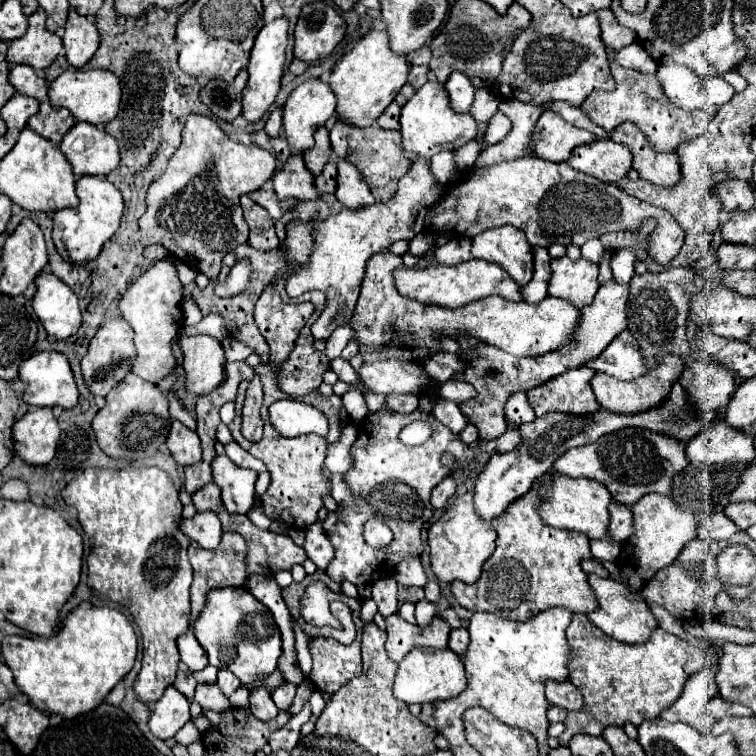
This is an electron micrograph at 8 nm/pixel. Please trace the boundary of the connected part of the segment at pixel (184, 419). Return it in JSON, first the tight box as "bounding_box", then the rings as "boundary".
{"bounding_box":[168,392,196,428],"boundary":[[[168,392],[168,402],[170,402],[170,416],[180,420],[182,424],[186,424],[188,428],[196,428],[196,420],[192,418],[192,414],[186,410],[186,406],[182,404],[182,400],[174,394],[174,392]]]}

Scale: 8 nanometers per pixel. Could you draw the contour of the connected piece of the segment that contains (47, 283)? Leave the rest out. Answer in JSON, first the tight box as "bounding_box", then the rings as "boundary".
{"bounding_box":[32,272,82,340],"boundary":[[[42,272],[36,278],[36,286],[38,292],[34,294],[32,308],[48,336],[56,340],[74,336],[82,324],[82,312],[74,290],[52,272]]]}

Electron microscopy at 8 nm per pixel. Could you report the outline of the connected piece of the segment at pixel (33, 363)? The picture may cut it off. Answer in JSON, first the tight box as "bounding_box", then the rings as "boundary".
{"bounding_box":[20,352,78,408],"boundary":[[[36,352],[24,364],[20,364],[20,380],[24,384],[24,402],[30,406],[64,406],[74,408],[78,404],[78,388],[74,374],[64,354],[60,352]]]}

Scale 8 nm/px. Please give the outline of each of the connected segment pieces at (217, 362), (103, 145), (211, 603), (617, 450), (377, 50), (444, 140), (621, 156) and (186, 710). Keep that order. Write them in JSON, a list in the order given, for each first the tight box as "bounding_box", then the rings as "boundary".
[{"bounding_box":[178,334,226,394],"boundary":[[[198,334],[198,336],[182,336],[178,346],[184,352],[182,368],[186,372],[186,388],[194,394],[208,394],[216,390],[224,380],[226,356],[222,342]]]},{"bounding_box":[60,122,120,176],"boundary":[[[76,122],[60,142],[76,176],[108,176],[120,164],[118,142],[106,130],[88,122]]]},{"bounding_box":[194,588,282,686],"boundary":[[[216,588],[208,594],[208,604],[198,616],[194,636],[206,650],[208,660],[218,670],[230,670],[242,684],[254,686],[270,676],[282,654],[280,630],[274,622],[272,612],[260,604],[248,588]]]},{"bounding_box":[550,428,688,506],"boundary":[[[624,428],[620,432],[612,432],[608,436],[602,436],[600,440],[570,448],[566,450],[550,468],[550,472],[568,476],[568,478],[590,478],[598,480],[600,484],[608,486],[612,498],[618,504],[632,506],[642,496],[656,492],[656,494],[670,494],[672,492],[672,480],[674,474],[682,472],[688,466],[688,460],[684,456],[684,448],[676,444],[676,440],[644,432],[640,428]]]},{"bounding_box":[330,30,410,126],"boundary":[[[370,30],[352,48],[352,52],[344,54],[342,60],[334,66],[330,84],[338,98],[338,106],[336,106],[338,116],[342,120],[352,120],[354,124],[360,126],[372,124],[384,112],[384,108],[396,98],[400,88],[406,84],[408,72],[410,72],[410,64],[406,62],[406,56],[400,56],[390,48],[388,32]]]},{"bounding_box":[400,82,478,158],"boundary":[[[426,82],[404,104],[400,114],[402,148],[414,156],[432,158],[444,148],[460,148],[478,136],[478,124],[472,116],[460,116],[448,108],[448,92],[440,82]]]},{"bounding_box":[568,140,632,182],"boundary":[[[596,140],[572,150],[568,164],[584,174],[592,174],[602,182],[620,182],[632,168],[632,152],[626,144],[614,140]]]},{"bounding_box":[150,686,190,740],"boundary":[[[168,686],[150,714],[150,730],[156,738],[168,740],[190,720],[190,702],[174,686]]]}]

